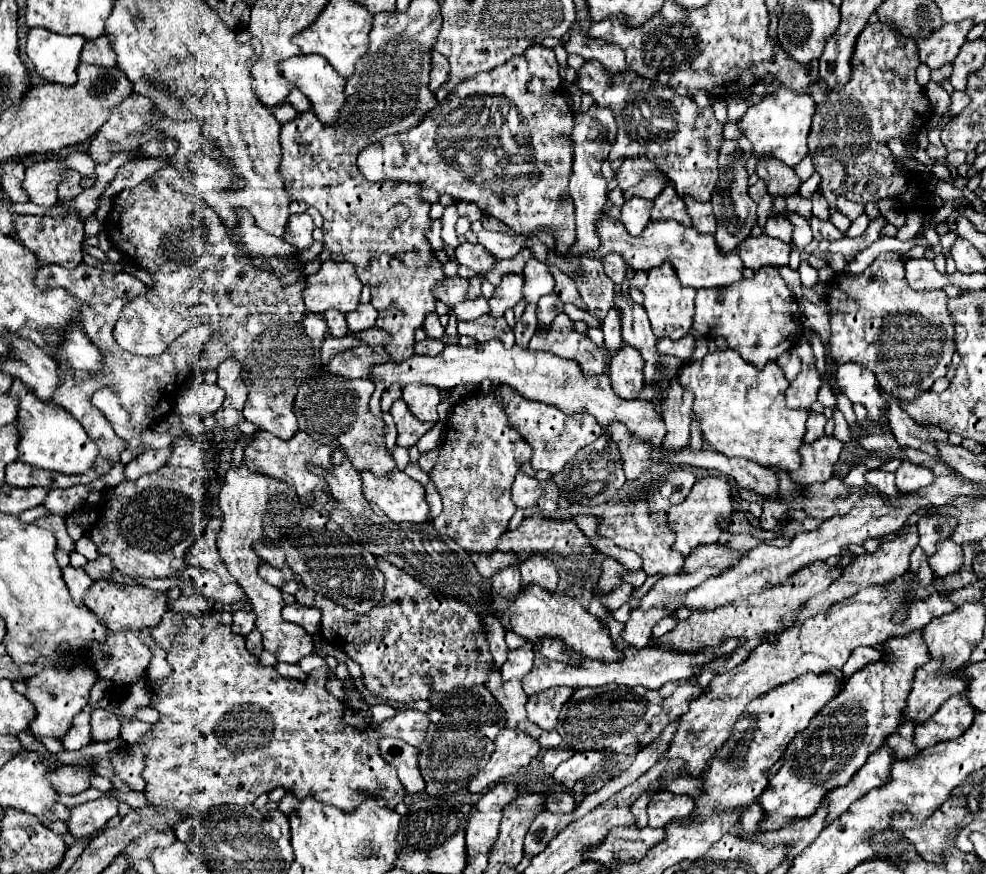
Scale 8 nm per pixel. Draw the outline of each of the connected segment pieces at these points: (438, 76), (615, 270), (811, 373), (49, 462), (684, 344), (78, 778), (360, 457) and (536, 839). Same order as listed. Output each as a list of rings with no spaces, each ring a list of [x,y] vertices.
[[[431,51],[431,73],[429,73],[429,89],[437,91],[449,79],[449,63],[437,51]]]
[[[607,255],[603,257],[603,265],[605,265],[605,273],[613,279],[613,283],[621,285],[623,281],[627,281],[627,263],[621,259],[621,255]]]
[[[803,369],[785,391],[787,407],[811,411],[811,405],[817,401],[819,385],[821,385],[821,377],[819,377],[817,369],[809,369],[809,371]]]
[[[17,379],[11,385],[11,395],[17,395],[21,399],[19,405],[19,431],[21,431],[21,441],[19,441],[19,459],[35,465],[39,469],[49,469],[49,471],[59,471],[65,475],[81,475],[89,471],[95,465],[95,459],[99,455],[99,449],[95,443],[89,439],[89,435],[83,431],[83,427],[73,419],[67,411],[59,407],[51,407],[49,403],[41,403],[35,399],[35,393],[27,391],[23,383]]]
[[[685,335],[679,341],[671,341],[671,339],[659,339],[657,341],[657,351],[665,353],[665,355],[675,355],[683,361],[689,361],[695,349],[695,339],[691,335]]]
[[[59,767],[49,771],[49,779],[57,791],[67,795],[79,795],[89,789],[87,767]]]
[[[323,373],[315,381],[299,387],[295,397],[295,415],[299,429],[309,433],[321,443],[339,443],[345,455],[351,459],[353,467],[361,471],[371,471],[375,477],[387,477],[397,471],[397,463],[385,445],[385,423],[375,419],[369,411],[369,399],[375,385],[369,379],[345,379],[339,375]]]
[[[541,811],[535,821],[529,827],[529,833],[525,837],[525,853],[529,853],[531,857],[537,855],[543,847],[547,847],[547,843],[559,833],[563,831],[563,827],[567,827],[569,823],[573,823],[575,819],[579,819],[579,813],[567,813],[567,815],[555,815],[555,813],[547,813]]]

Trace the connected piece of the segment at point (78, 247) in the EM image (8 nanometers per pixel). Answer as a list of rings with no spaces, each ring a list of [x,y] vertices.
[[[17,215],[15,217],[17,239],[23,247],[31,249],[39,259],[39,267],[43,265],[63,265],[73,269],[83,261],[83,221],[77,215],[69,217],[39,217],[39,215]]]

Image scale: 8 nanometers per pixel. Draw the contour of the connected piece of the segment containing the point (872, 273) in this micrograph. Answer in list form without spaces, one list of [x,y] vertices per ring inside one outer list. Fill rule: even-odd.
[[[881,253],[863,273],[859,275],[851,275],[851,273],[839,273],[835,275],[835,279],[831,279],[829,283],[825,283],[825,303],[829,305],[829,321],[831,321],[831,337],[829,337],[829,349],[831,349],[831,357],[835,361],[835,365],[843,365],[847,361],[859,363],[867,369],[871,369],[877,375],[877,381],[881,385],[881,389],[889,395],[921,395],[925,393],[935,379],[945,377],[951,365],[951,357],[955,353],[955,323],[951,323],[951,311],[947,309],[947,295],[943,295],[943,291],[915,291],[909,287],[907,279],[905,279],[905,265],[899,253]]]

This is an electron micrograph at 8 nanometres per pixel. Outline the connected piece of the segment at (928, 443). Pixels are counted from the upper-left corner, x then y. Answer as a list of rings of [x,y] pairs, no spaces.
[[[885,395],[885,399],[889,401],[889,413],[887,413],[887,421],[889,427],[897,439],[897,443],[901,447],[913,447],[919,449],[935,459],[939,459],[937,453],[937,443],[945,443],[947,441],[947,433],[941,431],[939,427],[923,427],[919,423],[915,423],[901,407],[899,403]]]

